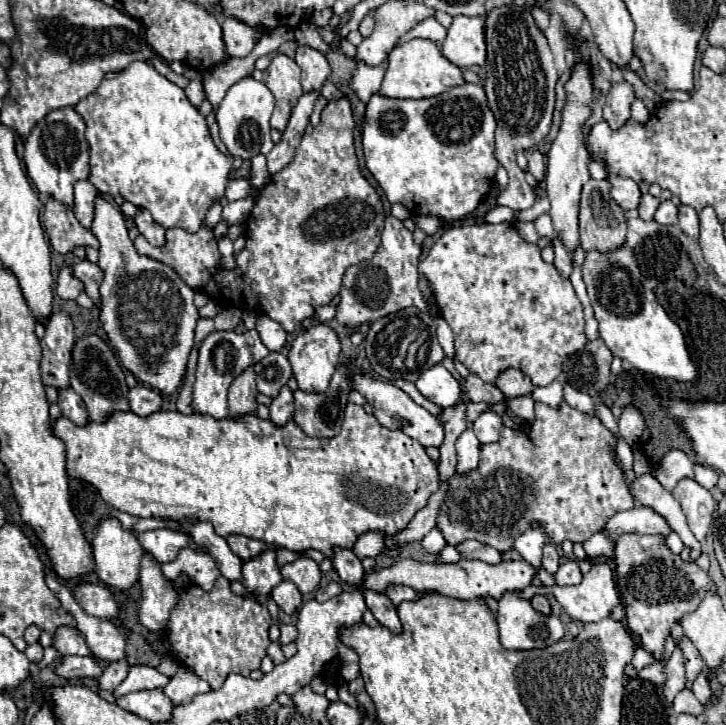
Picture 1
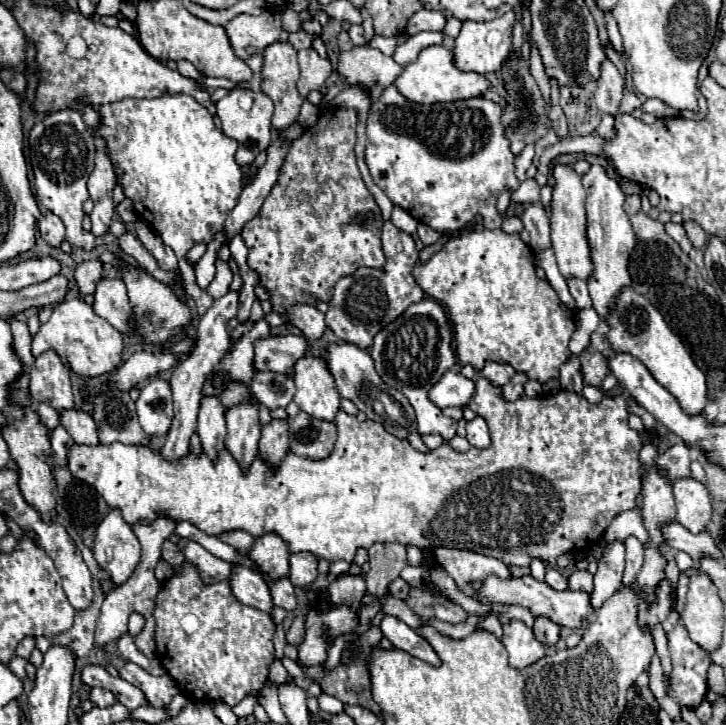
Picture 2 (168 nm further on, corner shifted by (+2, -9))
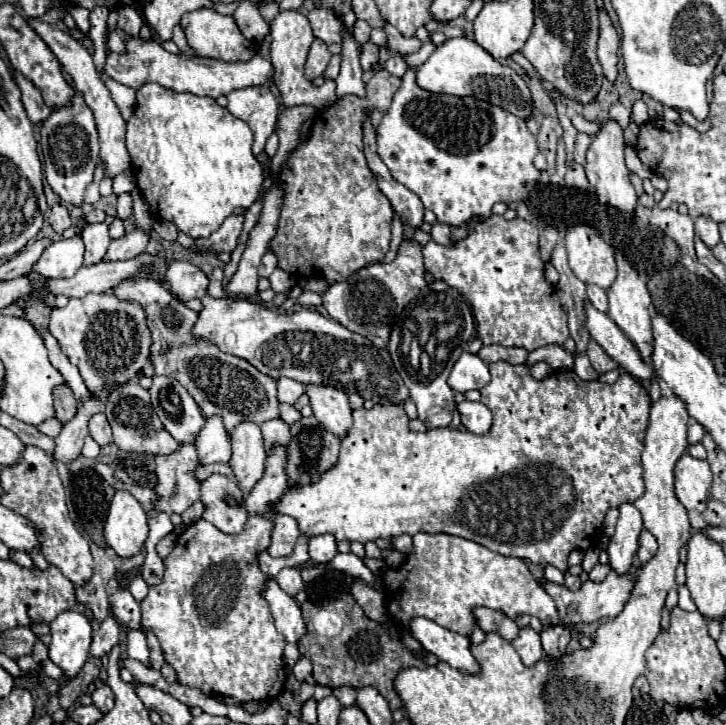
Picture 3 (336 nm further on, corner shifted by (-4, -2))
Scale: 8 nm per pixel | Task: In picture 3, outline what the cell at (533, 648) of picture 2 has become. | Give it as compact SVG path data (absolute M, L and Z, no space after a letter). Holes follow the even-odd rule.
M523 627L519 631L519 635L511 641L511 645L515 647L515 651L519 653L519 657L521 657L521 661L525 665L533 665L533 663L537 663L545 655L545 651L541 647L539 633L533 631L531 627Z

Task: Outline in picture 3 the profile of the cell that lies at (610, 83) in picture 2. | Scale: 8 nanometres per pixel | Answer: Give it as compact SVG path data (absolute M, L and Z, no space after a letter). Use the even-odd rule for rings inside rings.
M605 11L599 13L599 21L601 21L601 31L599 31L599 47L597 47L597 55L599 55L599 63L603 67L603 75L607 81L617 81L617 63L619 63L619 45L621 39L615 31L615 27L611 25L611 19Z

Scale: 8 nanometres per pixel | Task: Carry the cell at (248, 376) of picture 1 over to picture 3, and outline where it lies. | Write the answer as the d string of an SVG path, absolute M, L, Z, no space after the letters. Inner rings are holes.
M251 421L239 423L231 431L231 445L233 445L233 457L229 461L237 485L243 493L249 493L255 483L263 477L263 463L265 463L265 447L263 447L263 435L261 427Z

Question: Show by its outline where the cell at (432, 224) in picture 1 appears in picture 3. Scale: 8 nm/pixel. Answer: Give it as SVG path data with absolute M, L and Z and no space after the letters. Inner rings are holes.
M433 223L431 227L431 237L435 243L441 243L441 245L451 245L451 227L447 227L445 223Z

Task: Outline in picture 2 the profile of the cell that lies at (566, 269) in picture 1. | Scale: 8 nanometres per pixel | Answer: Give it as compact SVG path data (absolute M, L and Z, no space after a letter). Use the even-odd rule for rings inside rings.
M569 278L567 280L571 296L577 304L577 308L591 308L591 298L589 298L589 290L587 290L587 282L579 280L579 278Z

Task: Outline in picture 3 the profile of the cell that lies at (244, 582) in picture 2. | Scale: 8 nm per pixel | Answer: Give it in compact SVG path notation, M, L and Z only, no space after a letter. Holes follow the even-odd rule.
M267 579L261 591L263 599L269 603L275 627L289 643L297 643L297 639L305 633L305 623L301 617L301 609L293 597L289 597L275 579Z

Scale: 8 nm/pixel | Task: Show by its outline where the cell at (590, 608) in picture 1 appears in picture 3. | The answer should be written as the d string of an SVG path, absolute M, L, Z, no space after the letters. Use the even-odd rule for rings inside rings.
M623 503L619 507L619 521L615 527L615 533L611 537L611 543L607 547L609 565L617 575L625 575L631 565L635 563L637 553L637 539L643 529L641 513L631 503Z

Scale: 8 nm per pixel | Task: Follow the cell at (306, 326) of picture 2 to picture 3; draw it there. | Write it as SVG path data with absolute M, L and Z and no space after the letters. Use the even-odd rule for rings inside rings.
M305 291L297 297L297 303L303 305L303 307L319 307L321 305L321 295L317 293L311 293L311 291Z

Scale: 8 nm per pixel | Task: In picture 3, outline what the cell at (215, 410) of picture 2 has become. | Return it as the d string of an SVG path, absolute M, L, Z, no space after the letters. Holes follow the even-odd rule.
M219 415L205 419L205 425L197 437L197 453L199 453L201 465L229 463L231 443L223 427L223 419Z

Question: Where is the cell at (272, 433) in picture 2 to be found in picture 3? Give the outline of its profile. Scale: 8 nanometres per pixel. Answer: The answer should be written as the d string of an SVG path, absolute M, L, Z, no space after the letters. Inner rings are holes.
M273 445L265 459L265 473L259 483L245 495L245 509L249 511L247 527L239 535L227 535L219 531L215 525L199 519L189 525L179 537L177 545L169 557L163 559L165 575L163 583L157 587L149 587L149 595L141 603L141 625L143 629L151 629L163 649L165 661L175 669L177 681L187 687L197 687L209 697L225 697L231 695L241 703L247 701L271 701L281 695L285 685L285 663L283 663L283 647L285 639L277 633L273 625L273 615L267 607L267 601L261 597L263 579L267 579L257 567L257 553L269 547L271 539L271 519L259 517L265 513L275 501L281 499L287 489L287 447Z

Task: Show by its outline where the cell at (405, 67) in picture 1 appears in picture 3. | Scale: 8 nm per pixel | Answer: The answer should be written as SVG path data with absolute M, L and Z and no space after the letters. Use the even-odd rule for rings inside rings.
M453 37L441 43L429 55L429 59L417 69L417 85L431 93L449 93L457 97L471 95L493 105L499 105L505 111L519 115L521 119L527 119L533 107L525 79L519 75L515 83L511 67L505 67L499 61L495 61L491 55L487 55L487 51L483 51L483 47L479 47L475 41L467 37Z

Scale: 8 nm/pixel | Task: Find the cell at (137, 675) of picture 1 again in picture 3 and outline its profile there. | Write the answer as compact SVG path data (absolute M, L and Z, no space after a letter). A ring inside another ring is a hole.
M143 631L127 633L127 657L143 663L145 667L151 667L151 663L149 663L149 649L147 649Z

